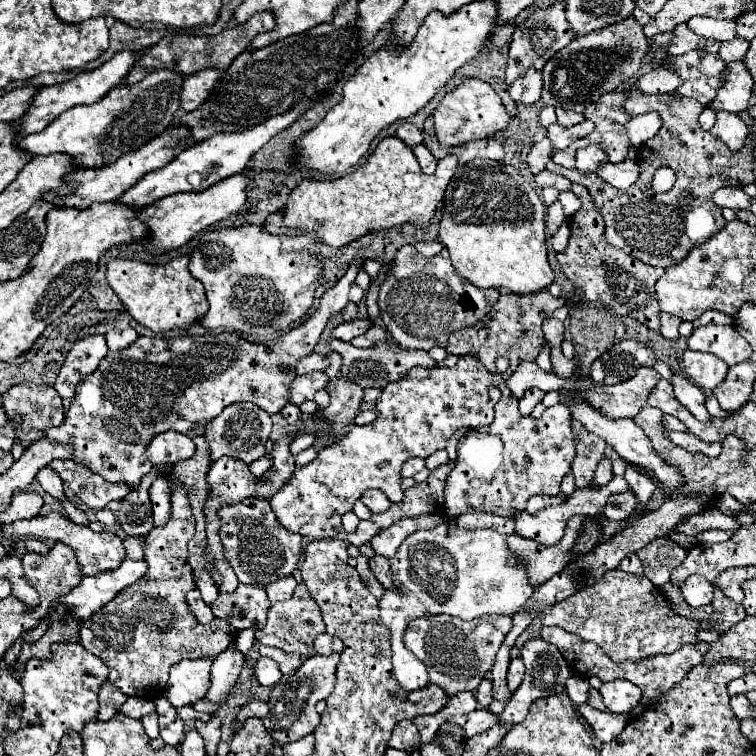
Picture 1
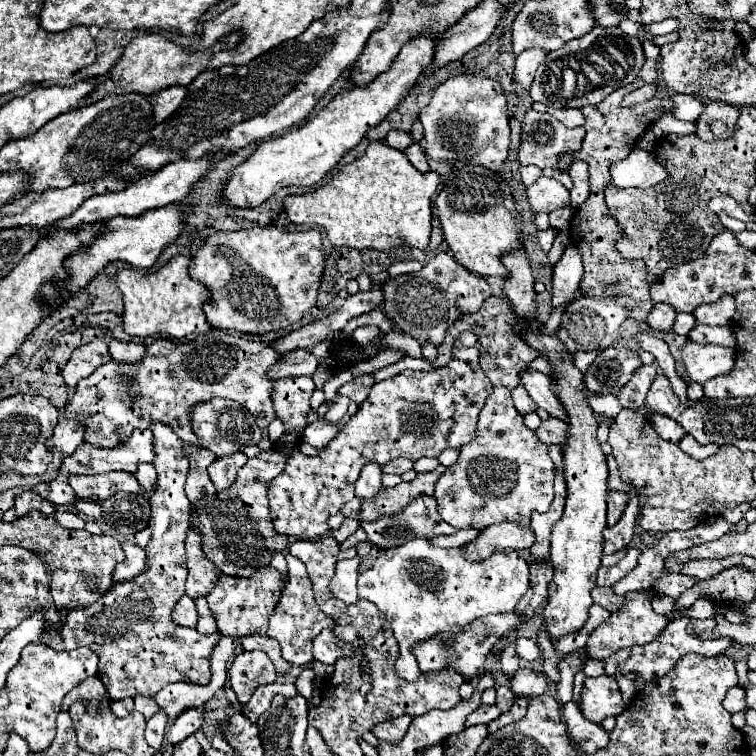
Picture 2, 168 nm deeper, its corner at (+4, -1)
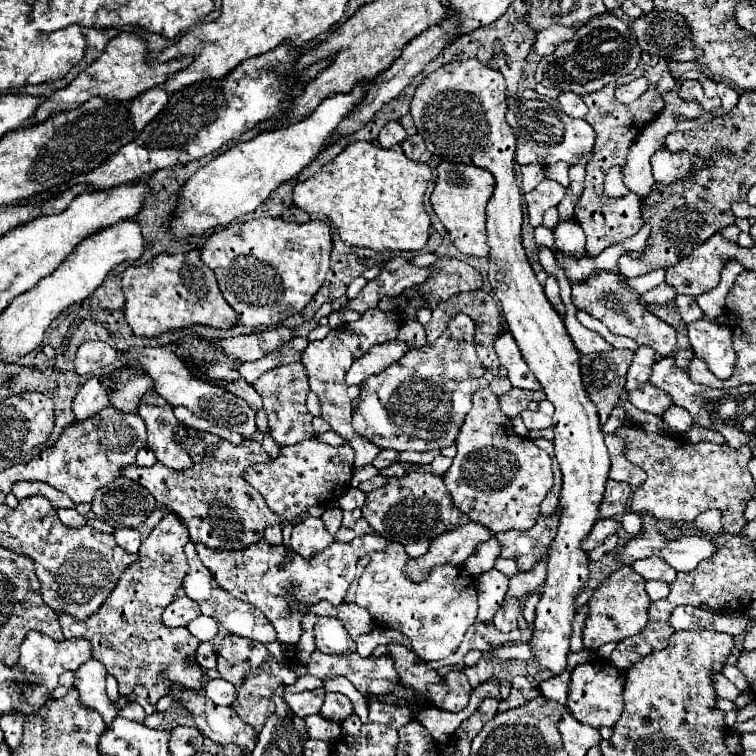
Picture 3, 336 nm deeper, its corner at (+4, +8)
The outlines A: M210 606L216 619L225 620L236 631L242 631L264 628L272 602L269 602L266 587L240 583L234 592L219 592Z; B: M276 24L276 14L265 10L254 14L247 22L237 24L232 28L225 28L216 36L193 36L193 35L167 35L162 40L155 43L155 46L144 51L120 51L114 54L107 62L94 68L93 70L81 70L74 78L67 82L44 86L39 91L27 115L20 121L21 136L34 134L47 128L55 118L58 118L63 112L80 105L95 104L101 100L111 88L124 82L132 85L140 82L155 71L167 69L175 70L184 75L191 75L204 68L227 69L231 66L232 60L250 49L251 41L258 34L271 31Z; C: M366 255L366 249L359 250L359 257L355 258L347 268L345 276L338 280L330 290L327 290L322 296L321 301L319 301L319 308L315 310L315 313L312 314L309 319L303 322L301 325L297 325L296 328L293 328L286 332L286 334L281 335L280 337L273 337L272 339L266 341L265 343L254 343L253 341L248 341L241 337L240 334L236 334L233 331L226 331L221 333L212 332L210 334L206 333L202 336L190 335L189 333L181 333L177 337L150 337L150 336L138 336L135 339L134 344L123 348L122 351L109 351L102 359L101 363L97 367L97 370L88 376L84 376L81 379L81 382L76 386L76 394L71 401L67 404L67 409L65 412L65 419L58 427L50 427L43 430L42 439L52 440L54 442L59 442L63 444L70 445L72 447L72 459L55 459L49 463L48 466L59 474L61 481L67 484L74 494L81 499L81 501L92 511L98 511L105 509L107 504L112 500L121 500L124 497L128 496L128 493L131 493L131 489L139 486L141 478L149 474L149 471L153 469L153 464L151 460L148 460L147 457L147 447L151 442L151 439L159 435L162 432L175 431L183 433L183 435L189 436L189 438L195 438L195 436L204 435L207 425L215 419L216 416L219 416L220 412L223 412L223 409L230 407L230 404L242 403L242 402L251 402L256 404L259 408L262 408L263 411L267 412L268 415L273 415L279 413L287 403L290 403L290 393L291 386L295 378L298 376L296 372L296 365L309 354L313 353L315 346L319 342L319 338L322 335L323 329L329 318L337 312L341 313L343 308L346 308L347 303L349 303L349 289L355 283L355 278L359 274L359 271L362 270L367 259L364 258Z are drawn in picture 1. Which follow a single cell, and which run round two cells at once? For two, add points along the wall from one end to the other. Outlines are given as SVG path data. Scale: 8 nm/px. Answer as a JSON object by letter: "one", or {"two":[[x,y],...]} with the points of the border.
{"A":"one","B":{"two":[[141,52],[141,55],[130,68],[124,80]]},"C":{"two":[[72,458],[75,462],[81,463],[110,483],[124,482],[132,488]]}}

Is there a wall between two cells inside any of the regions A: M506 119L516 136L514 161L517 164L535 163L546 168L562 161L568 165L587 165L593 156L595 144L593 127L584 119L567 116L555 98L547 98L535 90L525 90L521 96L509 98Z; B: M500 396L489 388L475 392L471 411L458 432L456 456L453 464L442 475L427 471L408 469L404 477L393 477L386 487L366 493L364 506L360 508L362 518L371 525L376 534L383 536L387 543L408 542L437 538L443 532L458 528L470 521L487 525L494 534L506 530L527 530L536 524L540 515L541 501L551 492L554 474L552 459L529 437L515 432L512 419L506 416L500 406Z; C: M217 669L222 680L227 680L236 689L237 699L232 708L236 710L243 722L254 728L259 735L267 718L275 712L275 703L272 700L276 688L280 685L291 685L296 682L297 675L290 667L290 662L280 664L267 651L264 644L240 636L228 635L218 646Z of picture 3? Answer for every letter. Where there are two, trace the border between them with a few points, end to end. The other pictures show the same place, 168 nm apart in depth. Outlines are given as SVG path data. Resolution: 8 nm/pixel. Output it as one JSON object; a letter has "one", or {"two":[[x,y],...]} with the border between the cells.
{"A":"one","B":{"two":[[442,475],[442,481],[451,502],[470,520]]},"C":{"two":[[269,654],[266,661],[254,669],[242,685],[236,689]]}}

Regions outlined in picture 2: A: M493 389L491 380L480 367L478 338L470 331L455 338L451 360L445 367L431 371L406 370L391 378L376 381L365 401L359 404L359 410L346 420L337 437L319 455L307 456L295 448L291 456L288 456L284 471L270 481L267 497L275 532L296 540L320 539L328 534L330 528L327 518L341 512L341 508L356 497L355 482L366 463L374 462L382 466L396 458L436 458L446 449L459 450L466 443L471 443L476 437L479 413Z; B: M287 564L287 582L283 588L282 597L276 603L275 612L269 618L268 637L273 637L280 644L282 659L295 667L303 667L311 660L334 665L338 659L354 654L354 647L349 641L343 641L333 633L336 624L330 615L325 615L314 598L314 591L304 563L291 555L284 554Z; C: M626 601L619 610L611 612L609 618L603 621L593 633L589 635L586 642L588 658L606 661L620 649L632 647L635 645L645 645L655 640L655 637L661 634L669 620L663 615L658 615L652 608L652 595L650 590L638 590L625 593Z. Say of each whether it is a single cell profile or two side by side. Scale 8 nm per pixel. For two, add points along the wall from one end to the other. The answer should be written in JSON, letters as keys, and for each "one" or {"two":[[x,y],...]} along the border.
{"A":"one","B":{"two":[[331,628],[324,628],[312,640],[311,650],[314,658]]},"C":"one"}

